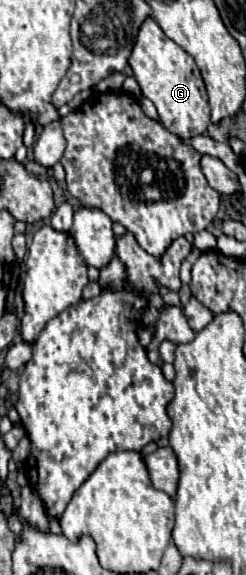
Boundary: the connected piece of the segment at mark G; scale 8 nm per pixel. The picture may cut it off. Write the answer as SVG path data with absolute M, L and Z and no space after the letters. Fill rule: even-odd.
M147 18L143 22L129 58L129 66L133 68L133 76L137 78L143 96L147 96L155 104L159 120L169 132L173 132L179 138L207 134L211 118L201 72L195 60L171 38L167 38L155 20Z

